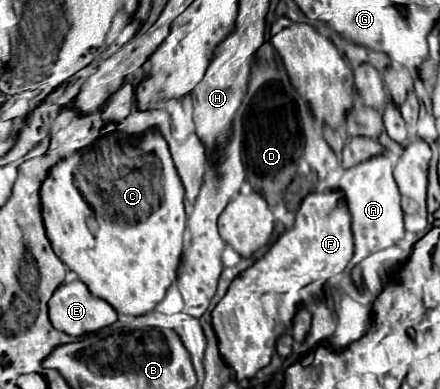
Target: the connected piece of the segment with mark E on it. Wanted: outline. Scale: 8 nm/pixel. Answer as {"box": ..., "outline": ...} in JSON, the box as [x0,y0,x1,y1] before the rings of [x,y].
{"box":[48,279,116,337],"outline":[[[76,279],[62,283],[48,301],[50,323],[72,337],[98,331],[116,321],[116,311],[102,299],[94,297],[88,287]]]}

